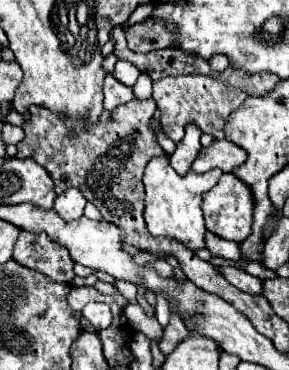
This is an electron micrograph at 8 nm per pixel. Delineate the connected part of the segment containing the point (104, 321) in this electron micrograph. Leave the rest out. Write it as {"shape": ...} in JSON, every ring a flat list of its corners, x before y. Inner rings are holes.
{"shape":[[89,302,81,314,87,318,87,322,95,328,95,330,106,329,112,322,112,312,106,303]]}

